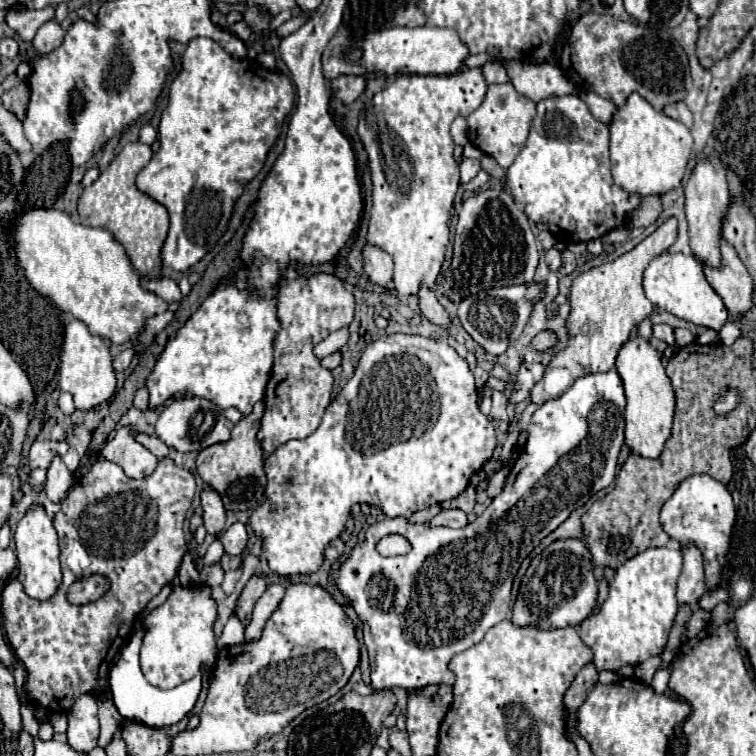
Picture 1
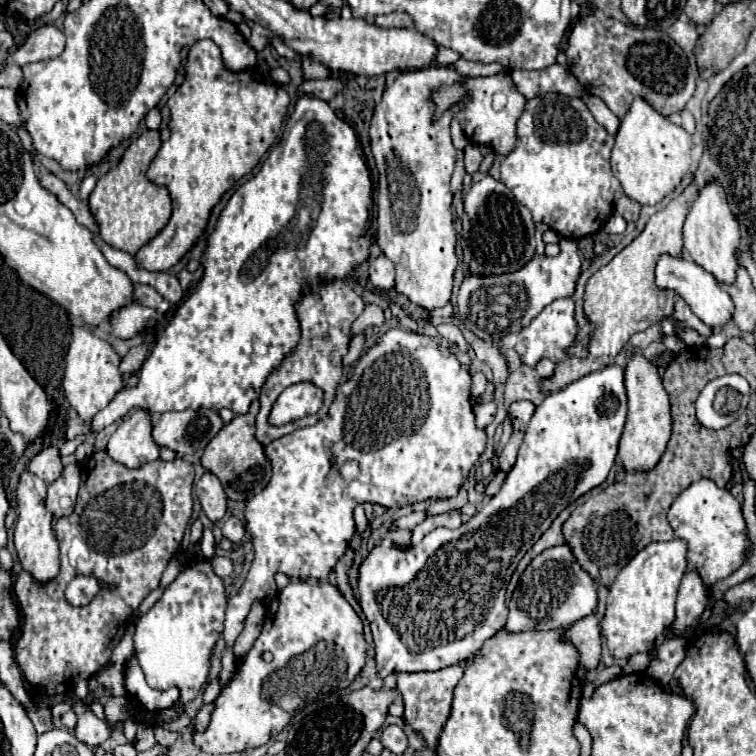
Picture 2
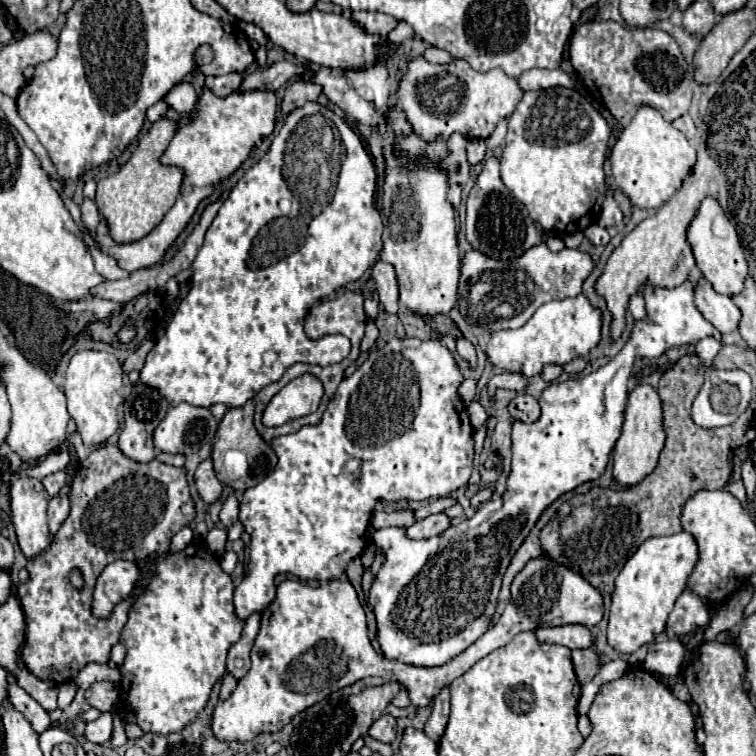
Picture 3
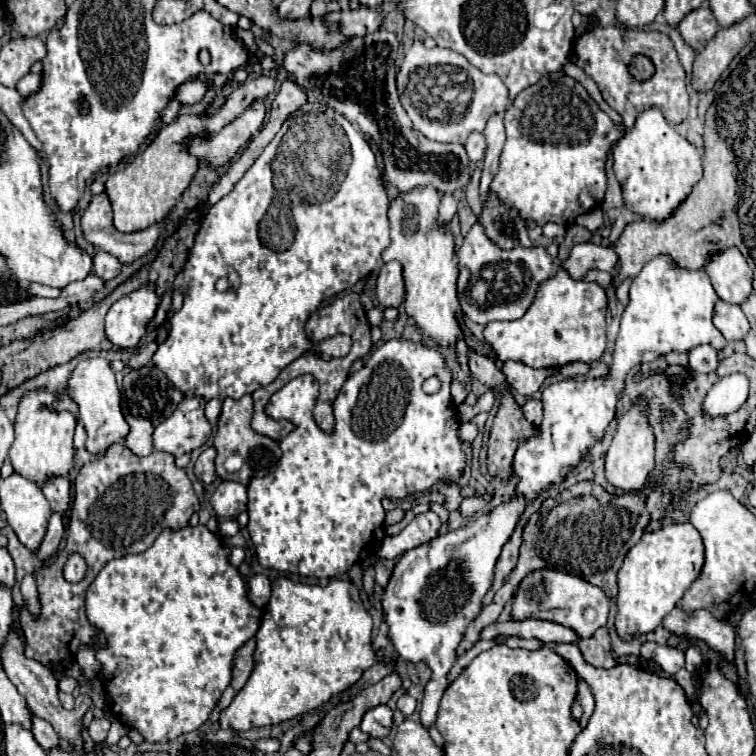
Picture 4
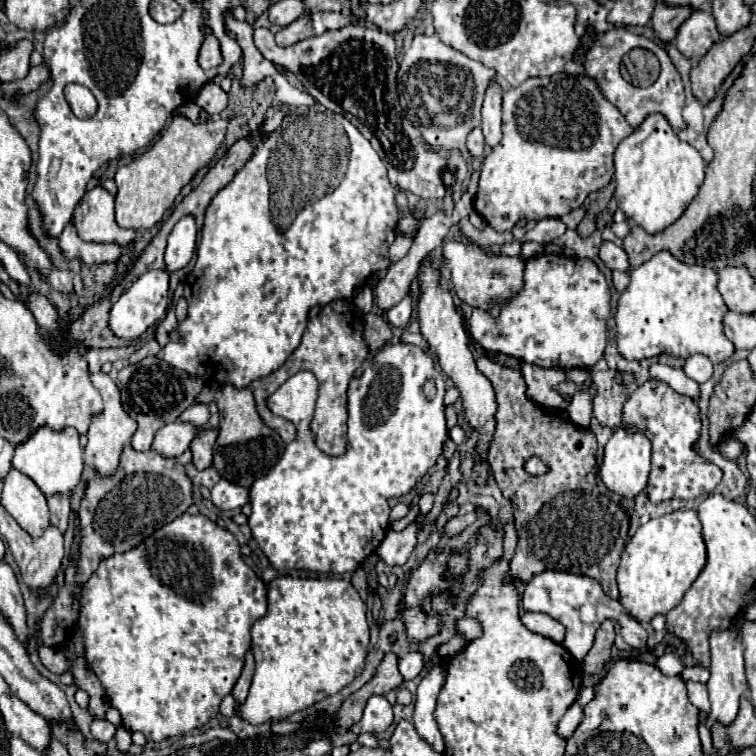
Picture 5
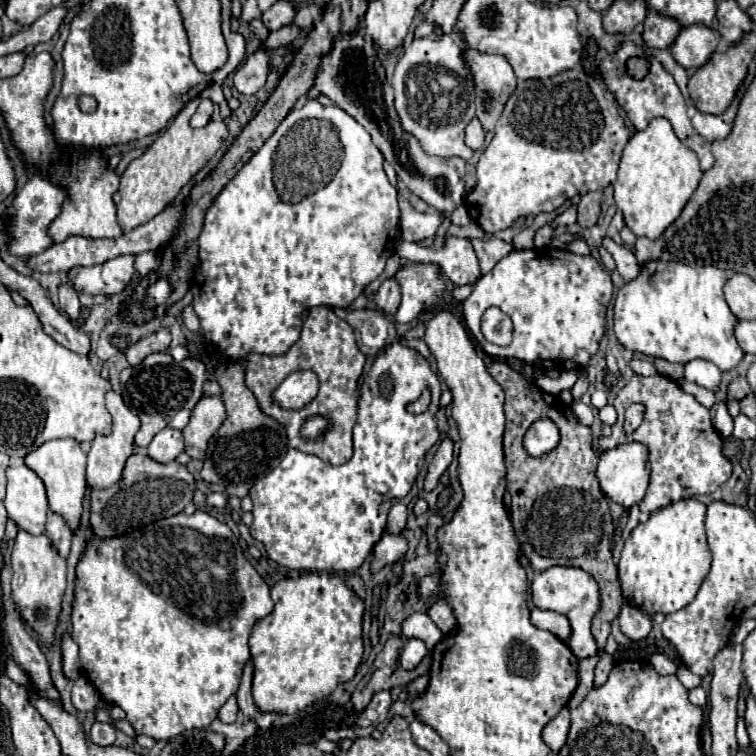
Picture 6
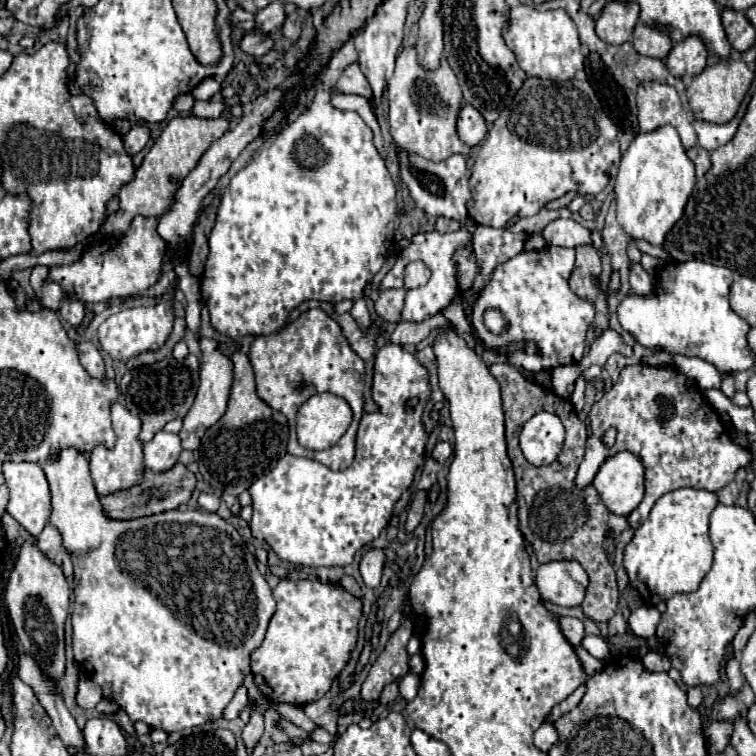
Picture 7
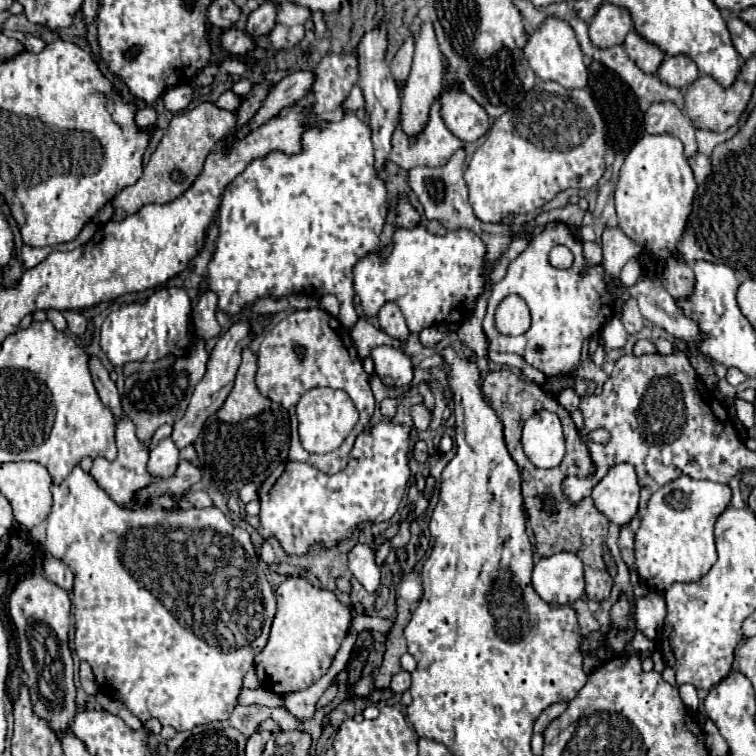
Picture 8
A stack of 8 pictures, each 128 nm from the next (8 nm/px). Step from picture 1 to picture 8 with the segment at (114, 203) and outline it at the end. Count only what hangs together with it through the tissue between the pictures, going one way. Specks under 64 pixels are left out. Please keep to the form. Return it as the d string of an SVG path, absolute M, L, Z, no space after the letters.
M204 102L204 104L196 106L194 110L176 114L170 120L170 126L166 128L156 152L150 156L150 162L146 164L140 180L134 186L124 188L112 200L112 206L114 206L112 220L120 222L146 204L168 204L168 202L180 198L192 186L196 176L202 172L204 160L212 152L212 146L216 146L216 142L222 140L234 128L236 128L236 116L228 110L216 108L210 102Z

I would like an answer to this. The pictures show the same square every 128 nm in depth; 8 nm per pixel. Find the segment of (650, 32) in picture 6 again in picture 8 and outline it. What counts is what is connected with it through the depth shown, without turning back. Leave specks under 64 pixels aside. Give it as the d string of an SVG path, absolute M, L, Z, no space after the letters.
M636 30L628 32L626 40L624 40L624 50L628 52L628 56L644 70L644 72L656 72L658 66L664 60L664 50L648 40L644 40Z

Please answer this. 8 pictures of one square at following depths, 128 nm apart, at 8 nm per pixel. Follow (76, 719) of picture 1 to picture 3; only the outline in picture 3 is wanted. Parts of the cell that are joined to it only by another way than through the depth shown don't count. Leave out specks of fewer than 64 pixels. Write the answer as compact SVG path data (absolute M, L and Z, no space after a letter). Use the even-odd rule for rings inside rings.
M88 664L84 666L78 676L76 676L76 686L86 690L90 684L94 684L97 681L111 681L114 683L119 683L122 677L122 673L118 668L110 670L106 664ZM104 712L98 720L86 724L84 736L94 744L104 744L110 740L110 732L112 732L112 716L110 712Z

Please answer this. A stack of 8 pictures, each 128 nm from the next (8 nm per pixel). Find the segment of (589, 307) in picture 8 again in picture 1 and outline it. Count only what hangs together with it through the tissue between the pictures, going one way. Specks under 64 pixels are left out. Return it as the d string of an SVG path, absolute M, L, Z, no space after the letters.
M540 332L540 334L532 340L532 346L538 348L538 350L548 350L552 344L554 344L554 334L550 334L550 332Z

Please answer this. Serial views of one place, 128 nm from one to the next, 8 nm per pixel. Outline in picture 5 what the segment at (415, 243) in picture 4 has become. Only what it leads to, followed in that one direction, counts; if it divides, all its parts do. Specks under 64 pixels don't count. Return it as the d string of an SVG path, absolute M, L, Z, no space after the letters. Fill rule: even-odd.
M396 232L396 240L394 240L394 244L390 246L390 260L394 262L394 260L400 260L402 256L406 256L406 252L410 250L410 246L412 246L412 242L414 242L414 238L412 236L406 236L404 232ZM424 258L420 262L420 272L418 272L420 296L418 296L418 302L416 302L418 320L420 320L420 332L422 332L424 340L430 344L430 348L438 354L438 362L440 362L442 370L446 372L446 376L452 378L456 388L460 390L460 396L462 396L462 402L464 402L464 410L466 410L466 418L468 418L470 426L480 430L480 434L482 434L482 442L478 446L478 452L484 456L484 460L482 460L482 464L478 464L474 468L474 474L476 474L476 482L484 484L486 476L490 472L490 468L486 464L486 448L488 448L488 442L490 442L490 438L494 434L496 398L494 398L492 384L476 370L474 356L468 350L468 334L466 334L466 328L464 328L464 320L456 312L452 294L450 294L450 290L446 290L442 286L440 278L442 278L440 270L432 264L430 258Z

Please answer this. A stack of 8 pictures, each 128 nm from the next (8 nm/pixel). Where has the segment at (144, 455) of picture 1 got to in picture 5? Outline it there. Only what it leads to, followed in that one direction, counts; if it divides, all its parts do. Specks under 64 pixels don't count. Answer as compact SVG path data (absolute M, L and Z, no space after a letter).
M158 356L144 358L138 364L122 368L118 374L118 382L122 392L122 406L138 424L138 430L132 436L132 448L136 452L148 452L156 430L160 430L160 426L166 424L168 414L180 414L180 406L182 410L190 408L194 404L196 394L204 386L200 380L190 380L184 370L176 370Z

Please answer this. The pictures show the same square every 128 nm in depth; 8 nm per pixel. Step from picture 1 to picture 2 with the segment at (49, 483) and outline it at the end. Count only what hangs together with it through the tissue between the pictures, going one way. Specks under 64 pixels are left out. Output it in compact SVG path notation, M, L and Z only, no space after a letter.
M76 464L64 466L64 472L60 474L60 478L48 486L46 504L56 518L72 514L78 486L80 486L80 468Z

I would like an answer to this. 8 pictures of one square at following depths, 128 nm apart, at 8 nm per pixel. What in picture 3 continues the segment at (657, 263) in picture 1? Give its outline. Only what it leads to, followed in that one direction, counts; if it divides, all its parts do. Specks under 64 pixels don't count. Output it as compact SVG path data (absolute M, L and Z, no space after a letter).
M704 276L696 280L694 302L700 314L722 334L738 328L738 322L740 322L738 306L732 302L732 298L718 294Z

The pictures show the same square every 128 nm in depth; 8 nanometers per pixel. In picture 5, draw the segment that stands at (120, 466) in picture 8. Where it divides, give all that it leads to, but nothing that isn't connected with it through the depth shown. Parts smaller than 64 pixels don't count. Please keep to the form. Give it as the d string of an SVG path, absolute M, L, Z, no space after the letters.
M92 372L90 382L100 392L100 396L104 400L104 410L92 416L92 422L90 422L90 428L88 428L88 444L86 444L86 450L84 450L84 462L90 464L96 472L100 472L104 476L110 476L118 468L118 460L120 460L120 452L122 452L124 442L130 440L132 434L136 432L136 422L122 410L120 390L108 374Z

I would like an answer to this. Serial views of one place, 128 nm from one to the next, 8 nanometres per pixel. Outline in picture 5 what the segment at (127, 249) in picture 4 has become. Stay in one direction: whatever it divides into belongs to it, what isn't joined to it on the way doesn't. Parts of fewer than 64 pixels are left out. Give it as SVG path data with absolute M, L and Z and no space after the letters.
M94 188L90 190L82 202L76 206L74 210L74 216L72 216L72 222L78 230L78 236L84 240L84 242L96 242L96 244L112 244L116 242L118 246L130 246L136 242L136 230L124 230L116 224L114 220L114 196L110 196L104 188Z

